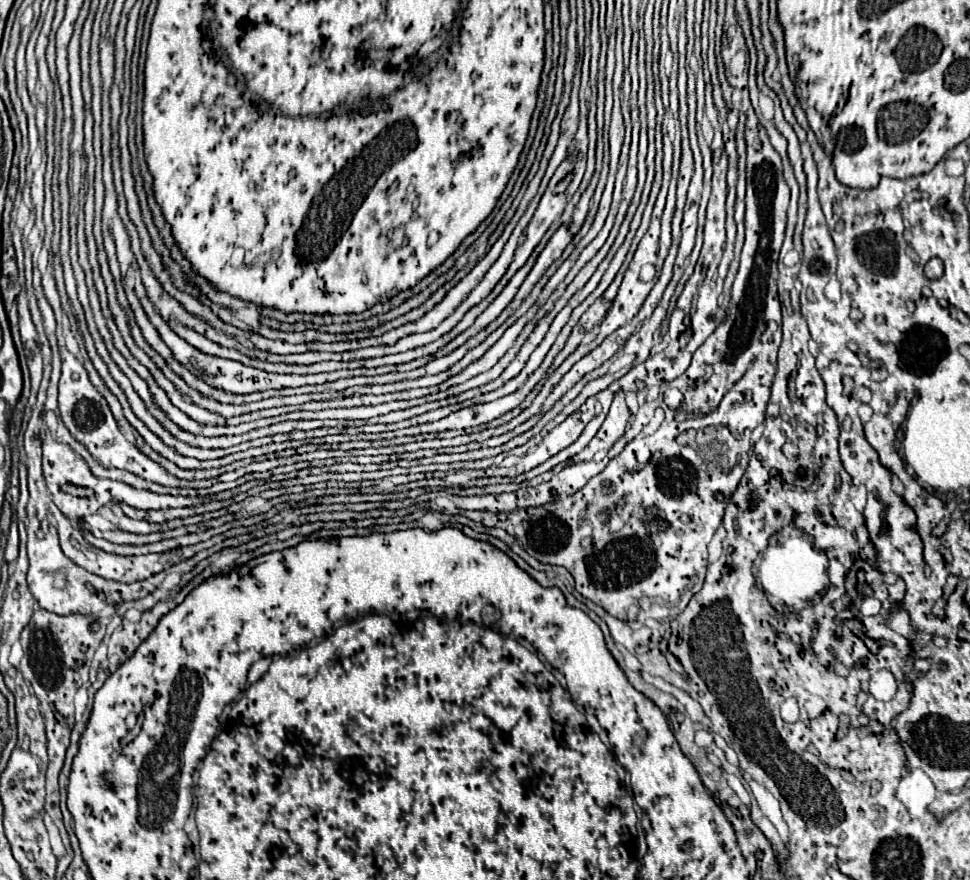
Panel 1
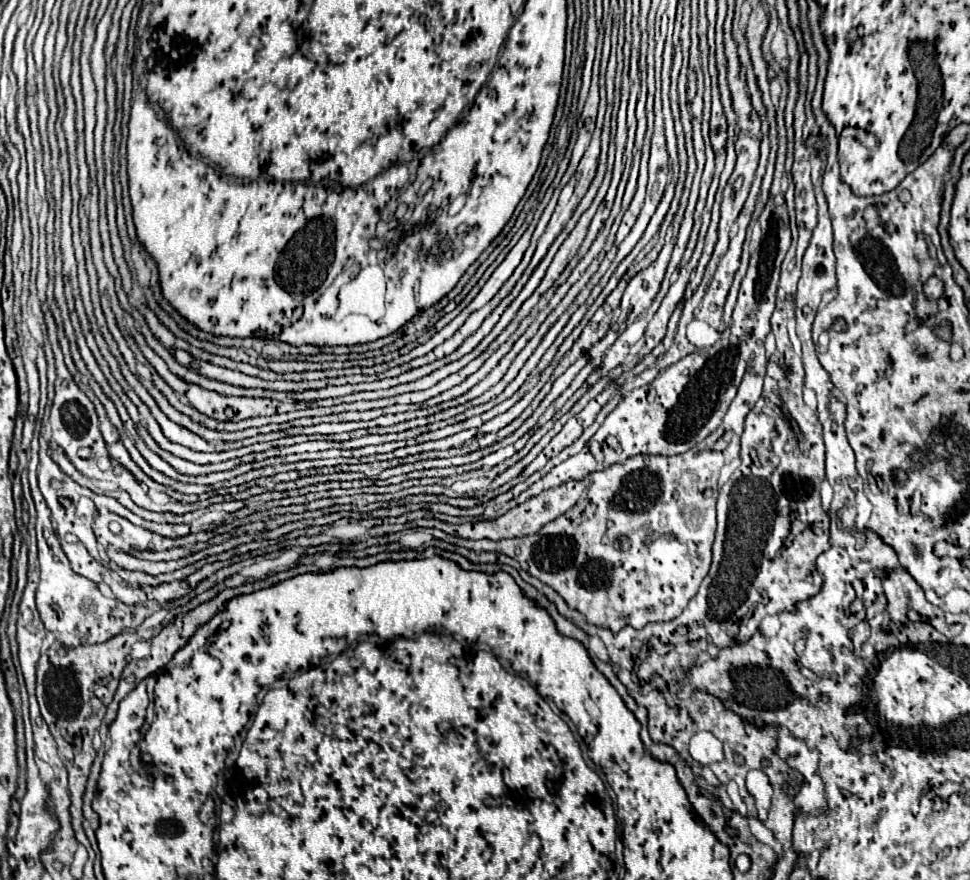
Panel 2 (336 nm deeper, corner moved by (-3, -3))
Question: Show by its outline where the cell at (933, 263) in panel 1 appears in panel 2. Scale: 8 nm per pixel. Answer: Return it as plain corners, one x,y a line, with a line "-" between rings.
931,276
931,278
925,282
923,292
925,292
925,296
927,296
927,298
937,300
937,298
941,298
941,296
943,296
943,282
941,282
937,276

